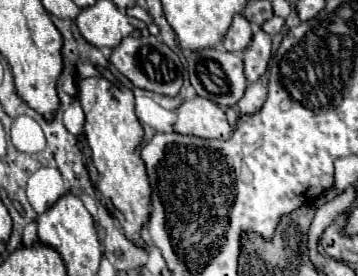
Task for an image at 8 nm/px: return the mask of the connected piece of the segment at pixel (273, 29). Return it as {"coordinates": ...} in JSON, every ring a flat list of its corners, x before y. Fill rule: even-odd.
{"coordinates":[[272,16,266,24,262,24,262,30,264,30,266,34,274,36,274,34,278,34,278,32,282,30,282,26,284,26,284,18,280,18,280,16]]}

